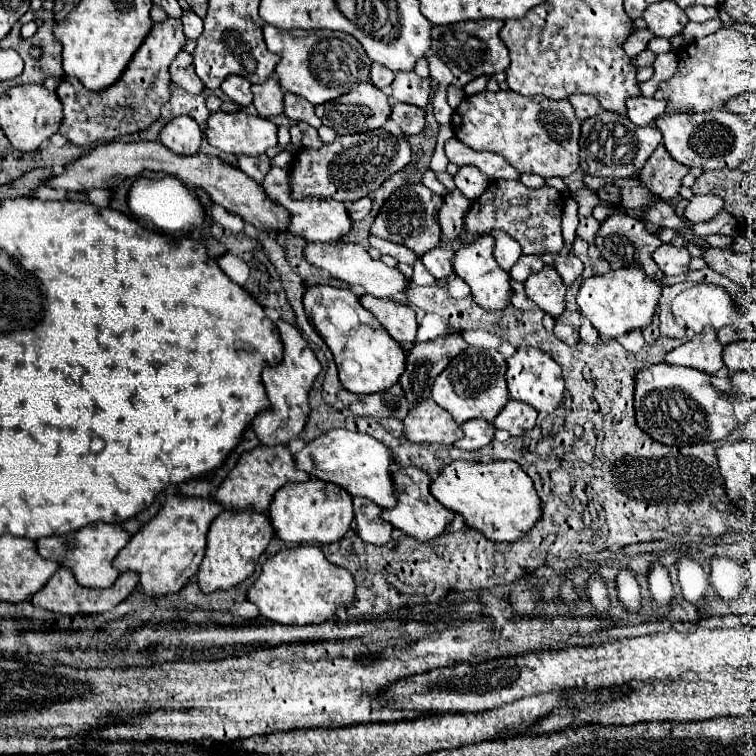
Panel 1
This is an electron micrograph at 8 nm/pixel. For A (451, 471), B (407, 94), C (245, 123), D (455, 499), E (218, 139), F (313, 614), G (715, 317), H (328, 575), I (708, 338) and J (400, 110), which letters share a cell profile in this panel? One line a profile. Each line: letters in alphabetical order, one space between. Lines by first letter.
A D
B
C E
F H
G
I
J

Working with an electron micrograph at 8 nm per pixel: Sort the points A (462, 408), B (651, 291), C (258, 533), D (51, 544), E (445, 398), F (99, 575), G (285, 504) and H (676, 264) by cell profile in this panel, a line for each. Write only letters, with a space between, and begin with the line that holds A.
A E
B
C
D F
G
H

